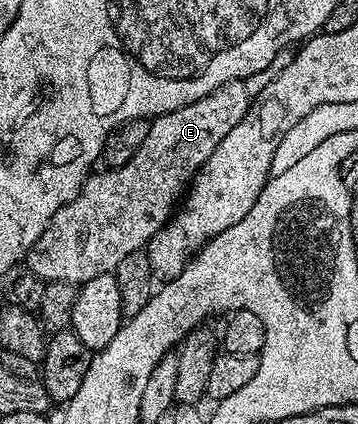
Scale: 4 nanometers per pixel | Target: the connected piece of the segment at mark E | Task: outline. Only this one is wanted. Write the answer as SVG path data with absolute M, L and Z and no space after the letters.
M234 79L200 97L200 101L192 101L192 105L157 116L150 124L148 137L144 137L144 145L128 165L91 174L78 196L52 217L24 260L25 266L30 266L29 274L47 283L81 285L92 281L92 277L113 273L128 253L143 250L171 218L174 202L183 198L184 188L204 161L212 157L216 145L248 113L251 102L251 88L243 80Z

